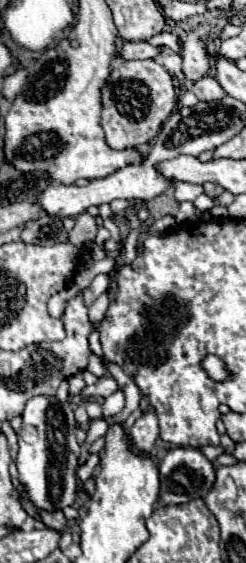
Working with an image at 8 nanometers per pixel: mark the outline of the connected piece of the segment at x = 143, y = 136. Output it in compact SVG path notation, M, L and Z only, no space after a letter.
M130 60L112 68L102 86L102 128L112 150L136 148L150 142L176 104L176 90L168 70L156 60Z

